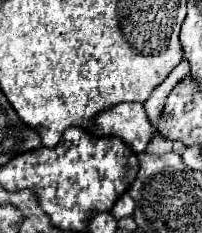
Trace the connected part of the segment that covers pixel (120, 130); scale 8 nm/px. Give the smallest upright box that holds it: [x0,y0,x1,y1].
[92,103,154,153]

